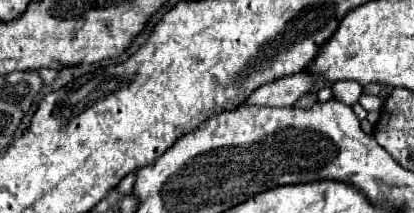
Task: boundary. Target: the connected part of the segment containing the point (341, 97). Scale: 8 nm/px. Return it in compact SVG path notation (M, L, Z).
M337 81L331 85L331 91L333 91L333 97L341 103L347 103L349 107L355 105L359 101L359 95L363 91L363 87L355 81Z

